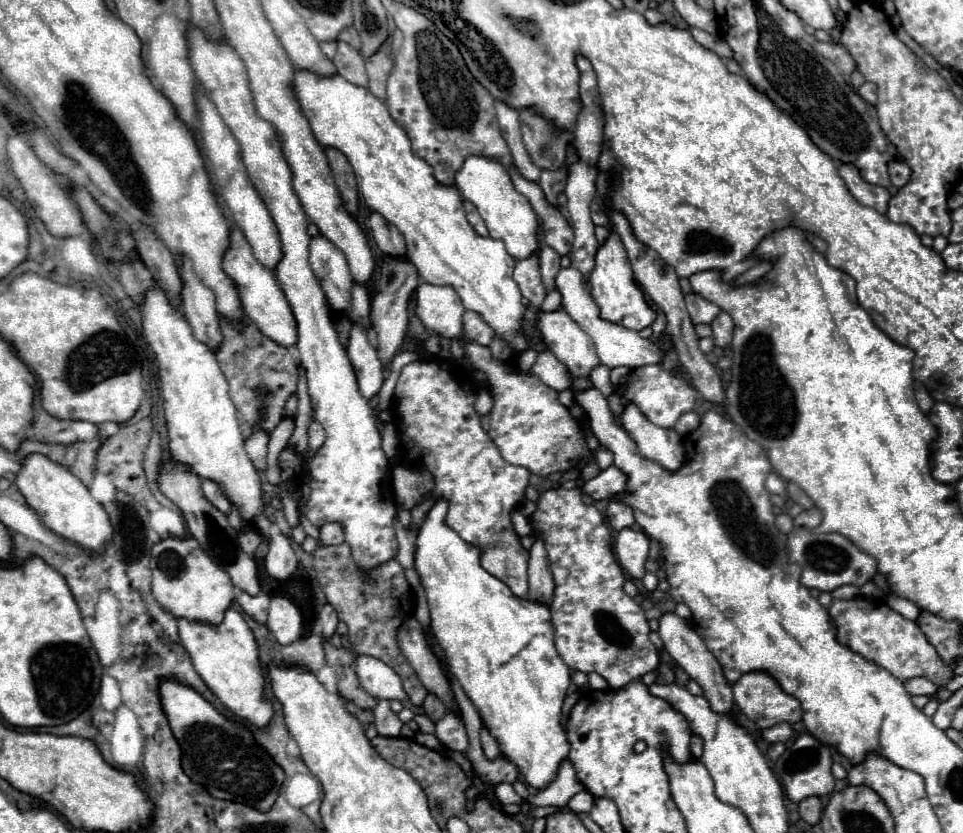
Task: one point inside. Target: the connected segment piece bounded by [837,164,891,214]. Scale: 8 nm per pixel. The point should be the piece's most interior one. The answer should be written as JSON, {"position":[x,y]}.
{"position":[867,194]}

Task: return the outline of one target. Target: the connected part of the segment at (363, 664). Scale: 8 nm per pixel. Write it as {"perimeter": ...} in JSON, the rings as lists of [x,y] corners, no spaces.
{"perimeter":[[[357,656],[357,676],[363,688],[367,688],[367,692],[371,692],[371,696],[375,698],[401,700],[401,702],[407,698],[401,678],[395,674],[391,666],[387,666],[379,658]]]}

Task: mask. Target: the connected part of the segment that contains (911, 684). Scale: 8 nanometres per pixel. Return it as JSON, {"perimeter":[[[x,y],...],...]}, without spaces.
{"perimeter":[[[909,678],[909,680],[903,682],[903,686],[905,686],[905,690],[909,694],[925,694],[925,696],[931,696],[933,692],[937,692],[937,686],[931,680],[927,680],[927,678]]]}

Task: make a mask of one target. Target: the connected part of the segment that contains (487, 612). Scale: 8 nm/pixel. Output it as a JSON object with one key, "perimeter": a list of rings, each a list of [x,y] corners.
{"perimeter":[[[439,498],[429,508],[415,542],[415,570],[427,594],[433,636],[445,652],[451,674],[459,680],[465,694],[475,704],[483,724],[497,738],[503,756],[517,764],[529,786],[545,788],[555,778],[561,760],[569,754],[569,742],[559,718],[567,688],[571,684],[571,670],[553,646],[555,628],[551,624],[549,606],[543,602],[517,598],[503,580],[489,574],[481,566],[481,550],[465,542],[445,524],[447,510],[449,502]]]}

